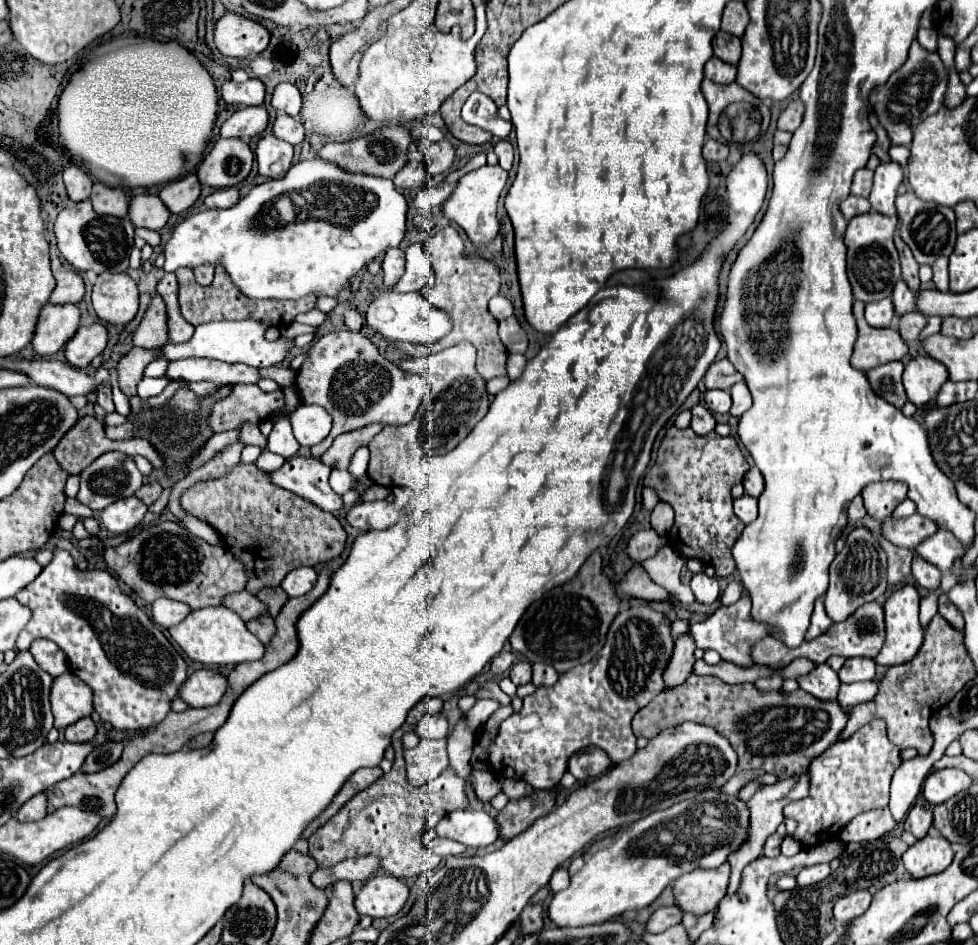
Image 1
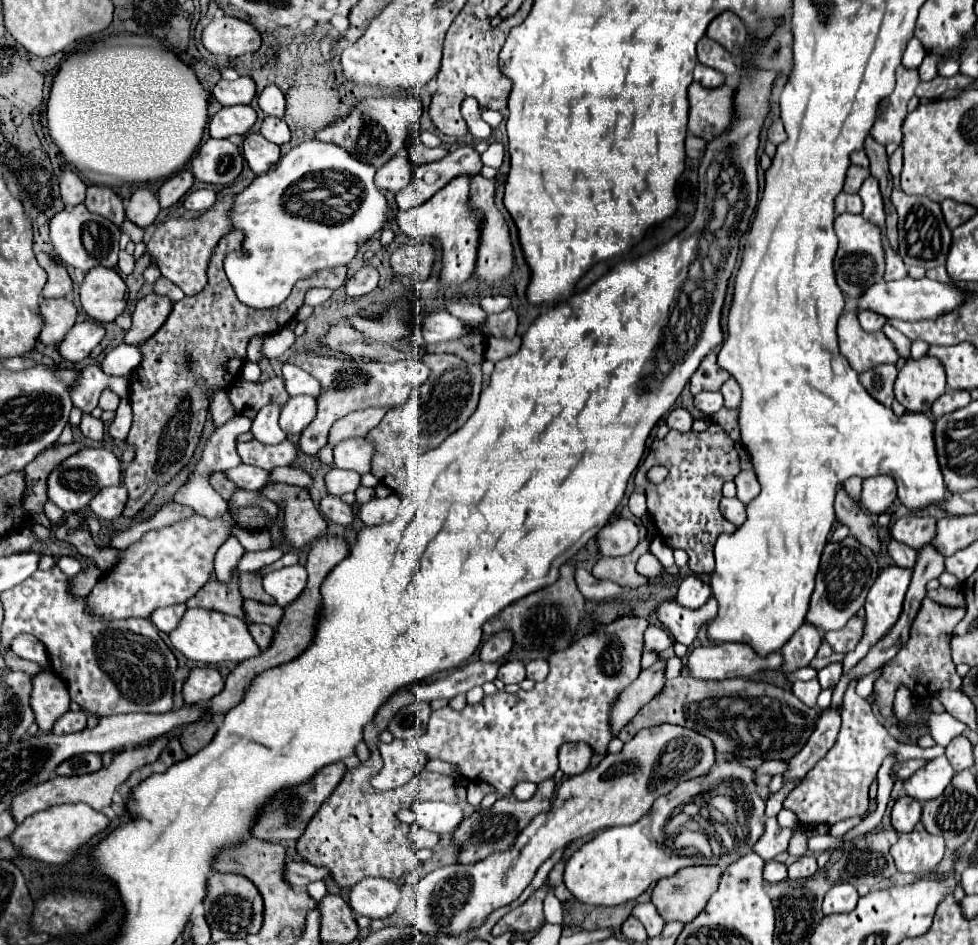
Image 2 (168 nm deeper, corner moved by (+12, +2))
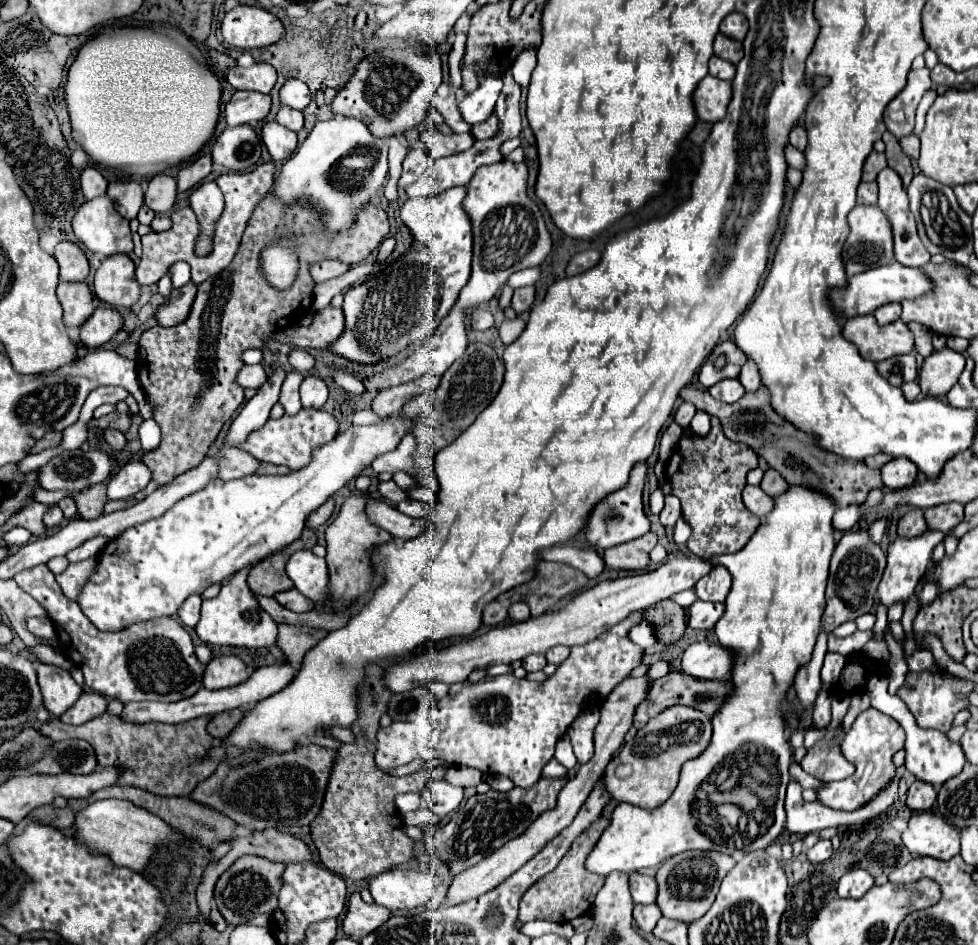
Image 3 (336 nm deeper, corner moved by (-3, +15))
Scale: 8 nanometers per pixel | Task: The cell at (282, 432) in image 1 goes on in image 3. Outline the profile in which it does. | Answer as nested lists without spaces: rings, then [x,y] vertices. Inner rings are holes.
[[[290,370],[284,384],[282,384],[282,392],[280,392],[280,404],[284,406],[286,414],[296,414],[302,404],[300,404],[300,394],[298,394],[298,388],[304,380],[304,374],[302,372],[296,372],[296,370]]]

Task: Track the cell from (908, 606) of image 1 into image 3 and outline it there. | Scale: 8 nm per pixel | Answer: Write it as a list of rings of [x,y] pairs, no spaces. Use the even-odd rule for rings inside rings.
[[[926,530],[924,534],[916,536],[916,538],[902,538],[898,536],[890,546],[888,546],[888,564],[886,570],[882,574],[880,586],[878,586],[878,596],[886,606],[892,606],[898,600],[908,600],[914,594],[914,588],[918,584],[918,580],[922,578],[924,570],[928,568],[928,562],[932,560],[932,550],[936,544],[940,544],[944,540],[944,532],[936,532],[936,530]]]

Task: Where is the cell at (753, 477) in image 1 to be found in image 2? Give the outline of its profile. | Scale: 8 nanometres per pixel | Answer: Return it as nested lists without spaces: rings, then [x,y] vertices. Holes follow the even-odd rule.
[[[751,469],[741,471],[735,477],[735,485],[737,485],[737,499],[743,501],[743,503],[749,503],[759,493],[759,483],[757,483],[757,477],[755,477],[755,473]]]

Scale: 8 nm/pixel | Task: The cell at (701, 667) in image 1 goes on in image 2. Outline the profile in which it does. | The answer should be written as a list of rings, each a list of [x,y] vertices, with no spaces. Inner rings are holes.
[[[671,657],[671,659],[667,661],[667,667],[665,667],[665,677],[667,677],[667,679],[673,679],[673,677],[677,677],[681,671],[683,671],[681,659],[679,659],[679,657]]]

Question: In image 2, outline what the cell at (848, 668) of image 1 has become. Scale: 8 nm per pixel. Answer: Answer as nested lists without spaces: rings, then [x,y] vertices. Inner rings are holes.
[[[831,663],[831,665],[823,667],[817,677],[819,677],[819,683],[823,689],[831,689],[837,685],[841,675],[843,675],[843,663]]]

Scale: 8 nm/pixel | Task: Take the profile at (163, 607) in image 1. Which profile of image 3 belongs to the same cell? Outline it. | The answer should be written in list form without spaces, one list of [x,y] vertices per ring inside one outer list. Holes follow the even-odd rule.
[[[190,596],[184,604],[182,604],[182,608],[178,610],[178,616],[180,616],[180,620],[182,620],[182,624],[184,626],[188,626],[188,628],[194,628],[196,624],[198,624],[198,620],[200,620],[200,604],[202,604],[202,600],[200,600],[200,596]]]

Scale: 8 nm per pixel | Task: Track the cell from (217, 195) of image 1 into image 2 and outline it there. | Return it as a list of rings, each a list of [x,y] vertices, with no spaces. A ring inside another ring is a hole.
[[[205,187],[189,193],[183,205],[185,209],[191,209],[191,211],[207,211],[215,205],[215,201],[217,201],[217,191],[211,187]]]

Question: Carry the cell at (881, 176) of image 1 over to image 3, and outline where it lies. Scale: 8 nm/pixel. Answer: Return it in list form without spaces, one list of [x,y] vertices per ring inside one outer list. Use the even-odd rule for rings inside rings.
[[[884,168],[878,174],[878,208],[888,216],[894,234],[894,256],[902,266],[920,268],[930,260],[928,250],[920,244],[916,220],[908,208],[908,194],[902,186],[902,178],[892,168]]]

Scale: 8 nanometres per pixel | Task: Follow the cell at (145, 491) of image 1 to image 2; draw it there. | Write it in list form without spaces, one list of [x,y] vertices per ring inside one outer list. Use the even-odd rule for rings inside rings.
[[[241,231],[227,233],[213,249],[207,285],[201,293],[193,297],[183,297],[173,303],[173,311],[163,323],[163,327],[141,345],[143,361],[133,371],[131,379],[131,407],[133,407],[133,425],[127,435],[127,443],[135,447],[135,459],[125,467],[123,483],[129,491],[129,505],[123,515],[131,517],[153,497],[157,491],[155,475],[167,473],[167,481],[179,473],[199,443],[209,401],[205,393],[213,387],[227,389],[233,381],[239,379],[239,371],[245,363],[245,349],[253,335],[269,335],[283,329],[303,305],[303,297],[311,287],[329,287],[339,289],[345,283],[347,269],[335,267],[315,273],[309,279],[297,281],[291,295],[285,303],[273,309],[253,309],[237,301],[233,287],[229,285],[223,259],[229,251],[241,247]]]

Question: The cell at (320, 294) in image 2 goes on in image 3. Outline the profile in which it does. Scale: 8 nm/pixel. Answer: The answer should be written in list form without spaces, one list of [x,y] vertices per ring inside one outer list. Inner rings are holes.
[[[320,260],[320,262],[312,264],[310,274],[312,274],[314,282],[320,284],[320,282],[336,278],[336,276],[340,276],[340,274],[344,274],[348,270],[350,270],[350,266],[344,264],[344,262],[340,262],[340,260]]]

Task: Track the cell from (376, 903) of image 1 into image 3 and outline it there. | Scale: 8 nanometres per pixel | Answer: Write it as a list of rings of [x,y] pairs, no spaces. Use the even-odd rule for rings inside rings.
[[[386,870],[372,878],[370,892],[376,904],[390,910],[412,910],[432,898],[434,876],[420,870]]]

